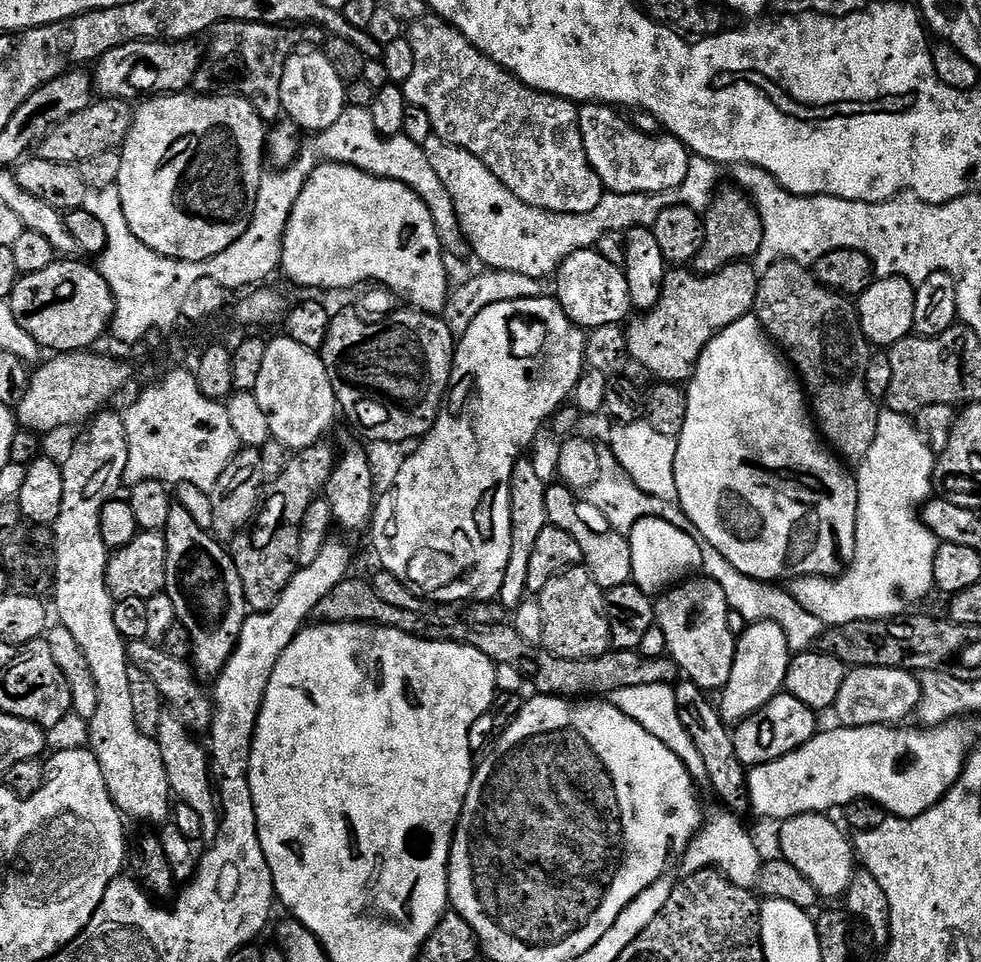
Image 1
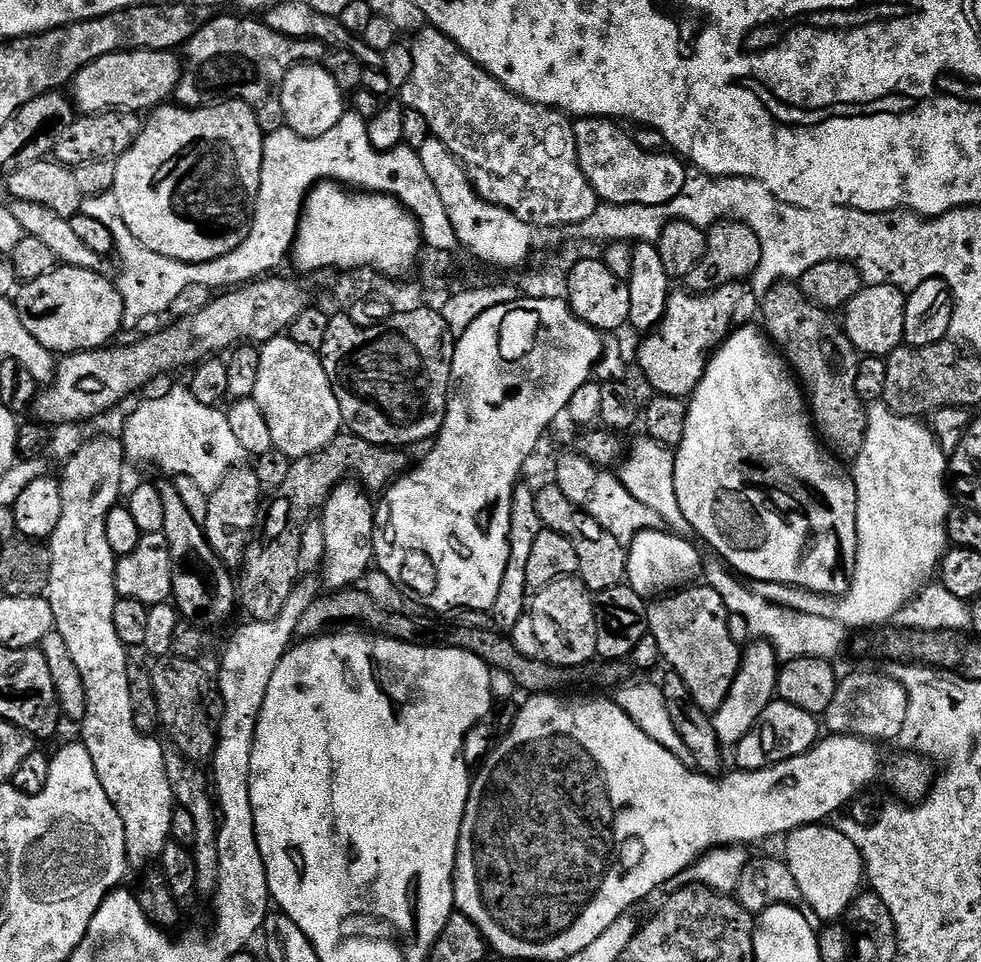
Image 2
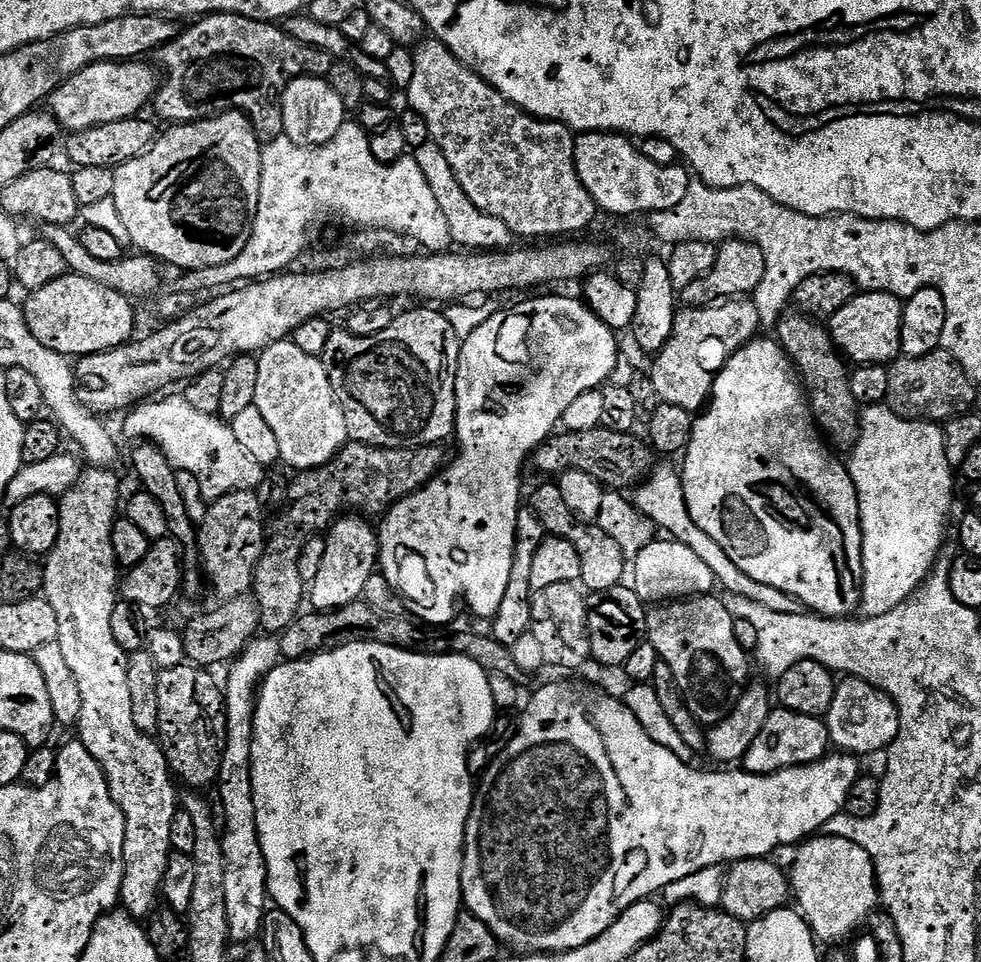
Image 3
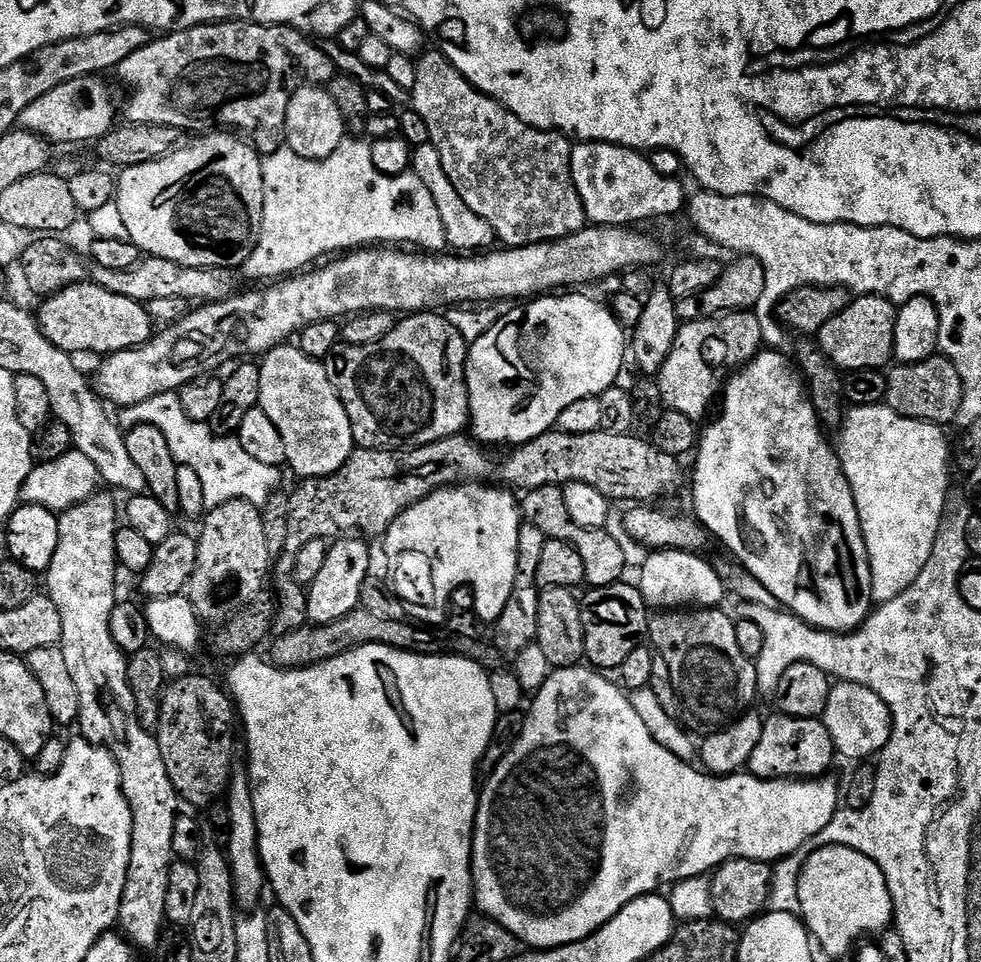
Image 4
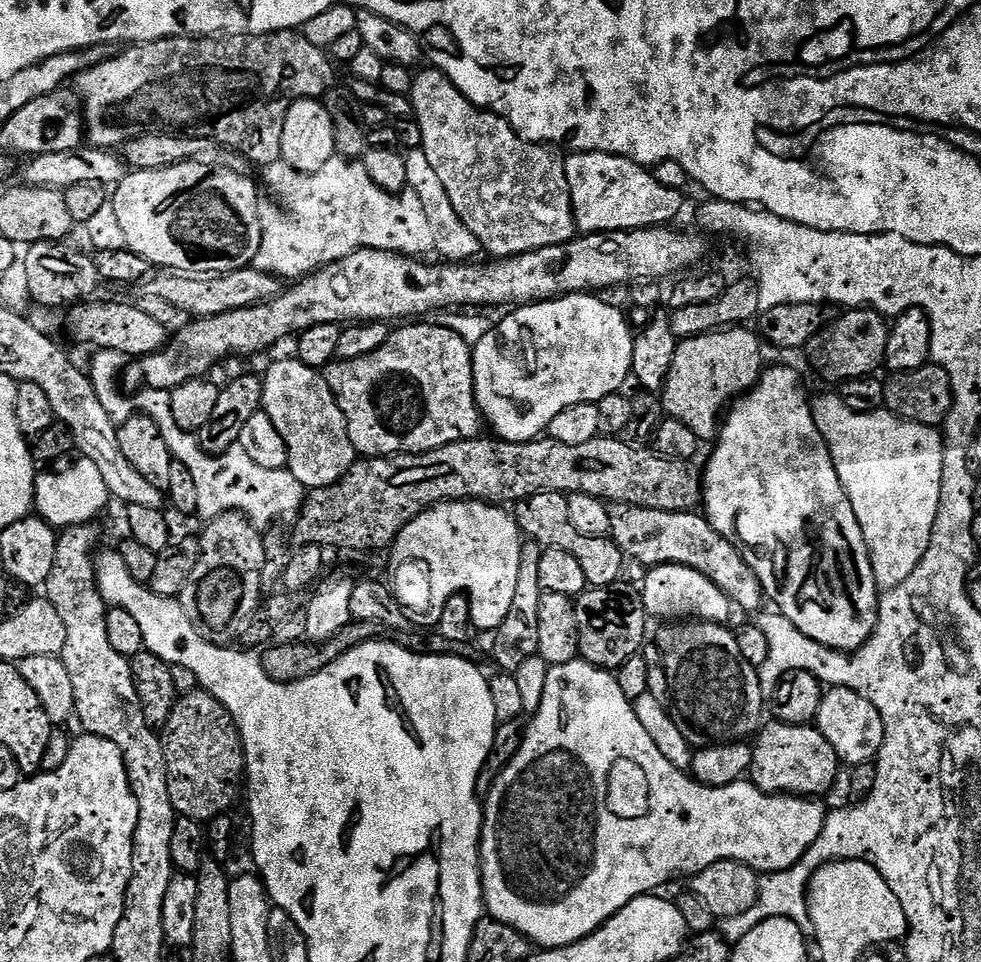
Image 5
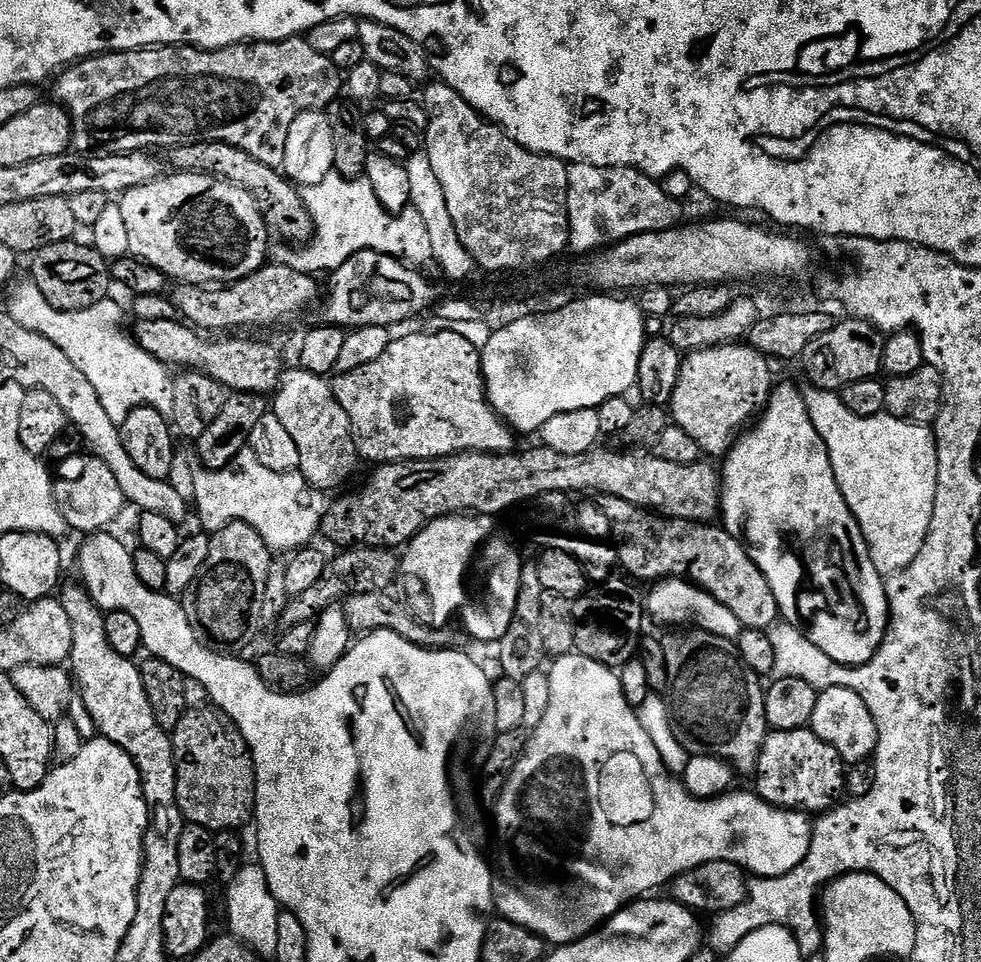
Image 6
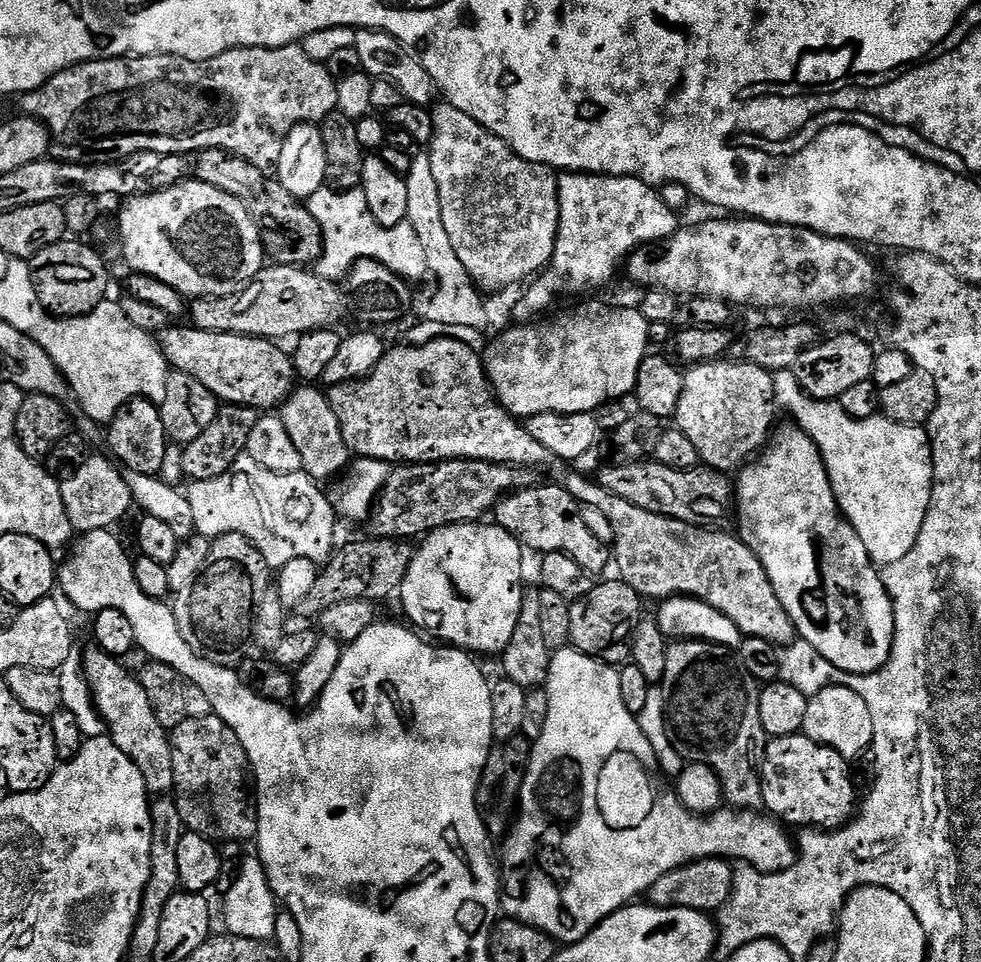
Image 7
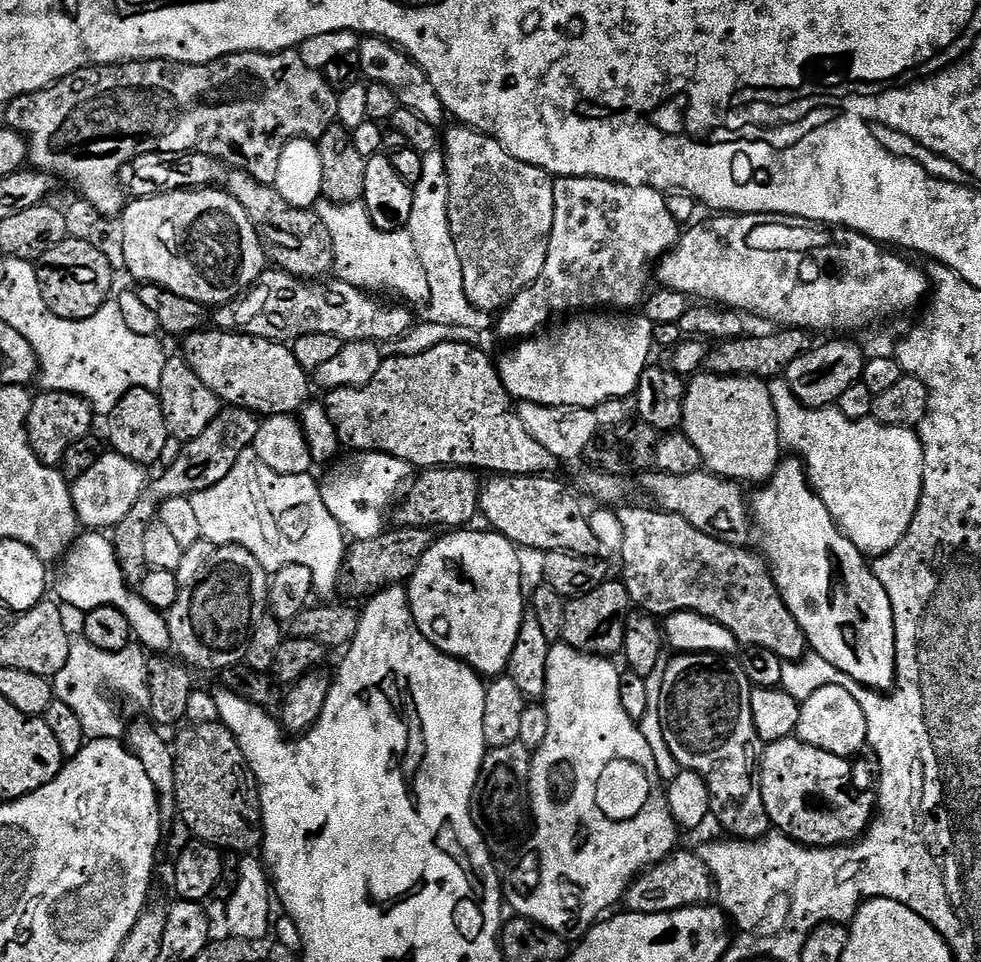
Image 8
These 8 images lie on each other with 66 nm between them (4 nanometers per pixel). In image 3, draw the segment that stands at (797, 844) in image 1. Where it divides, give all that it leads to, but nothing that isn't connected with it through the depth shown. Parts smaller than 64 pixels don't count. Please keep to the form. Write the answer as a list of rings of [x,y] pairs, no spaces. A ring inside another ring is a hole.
[[[817,834],[805,839],[795,852],[796,861],[790,867],[790,892],[817,941],[840,940],[877,911],[881,898],[876,868],[862,846],[846,838]]]

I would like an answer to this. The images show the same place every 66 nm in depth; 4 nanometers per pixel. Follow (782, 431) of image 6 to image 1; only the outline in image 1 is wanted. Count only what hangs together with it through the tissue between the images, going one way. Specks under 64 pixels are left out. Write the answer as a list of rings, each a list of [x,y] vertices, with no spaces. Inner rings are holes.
[[[755,314],[738,318],[738,322],[726,326],[704,347],[695,368],[692,369],[692,378],[687,381],[686,391],[688,393],[686,426],[682,426],[676,440],[674,478],[678,486],[676,500],[680,509],[690,518],[690,522],[694,522],[699,539],[710,542],[710,546],[714,546],[714,550],[718,550],[722,558],[730,562],[730,566],[734,566],[752,580],[780,582],[783,576],[788,576],[787,578],[839,576],[852,561],[856,545],[856,511],[858,510],[856,481],[853,473],[847,472],[843,468],[845,465],[826,447],[814,423],[810,400],[799,375],[794,371],[793,365],[782,355],[781,349],[777,347],[772,337],[764,331],[760,319]]]

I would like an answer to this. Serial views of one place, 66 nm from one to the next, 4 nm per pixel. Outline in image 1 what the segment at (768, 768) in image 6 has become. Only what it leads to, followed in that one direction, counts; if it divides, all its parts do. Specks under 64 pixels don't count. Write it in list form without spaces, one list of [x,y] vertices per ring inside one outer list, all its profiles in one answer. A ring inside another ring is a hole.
[[[781,690],[754,715],[748,716],[731,729],[734,754],[746,766],[774,762],[810,742],[810,738],[818,731],[816,716],[817,713],[810,706],[806,706],[806,702],[798,702],[798,698]]]

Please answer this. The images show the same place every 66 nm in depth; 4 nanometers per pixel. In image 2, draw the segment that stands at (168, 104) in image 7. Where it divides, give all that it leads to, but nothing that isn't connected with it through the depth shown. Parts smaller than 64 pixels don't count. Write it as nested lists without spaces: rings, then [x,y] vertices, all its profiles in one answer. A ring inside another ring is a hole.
[[[232,14],[236,16],[213,15],[207,24],[203,24],[190,38],[182,49],[182,67],[180,69],[180,81],[174,93],[174,100],[182,108],[206,108],[222,100],[241,100],[246,102],[254,110],[254,114],[260,123],[260,129],[265,134],[277,132],[285,127],[284,111],[280,101],[280,87],[286,78],[286,74],[296,64],[308,62],[315,52],[315,41],[292,40],[288,36],[278,34],[270,30],[259,19],[247,20],[247,15]]]

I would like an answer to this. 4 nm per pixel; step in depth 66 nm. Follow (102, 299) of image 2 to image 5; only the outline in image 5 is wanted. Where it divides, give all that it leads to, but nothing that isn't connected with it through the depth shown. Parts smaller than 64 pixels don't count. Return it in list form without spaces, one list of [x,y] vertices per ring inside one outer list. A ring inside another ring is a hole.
[[[92,298],[87,302],[73,304],[67,309],[68,328],[80,344],[93,344],[93,349],[120,352],[126,358],[148,356],[159,352],[170,339],[169,329],[162,322],[154,322],[135,303],[119,304],[116,300]]]

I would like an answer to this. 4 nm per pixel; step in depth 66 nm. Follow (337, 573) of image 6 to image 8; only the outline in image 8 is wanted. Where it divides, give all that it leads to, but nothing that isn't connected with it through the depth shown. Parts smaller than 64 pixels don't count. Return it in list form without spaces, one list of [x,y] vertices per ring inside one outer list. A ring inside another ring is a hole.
[[[393,527],[381,536],[369,540],[355,541],[344,553],[344,568],[340,571],[339,591],[348,596],[371,598],[385,588],[407,585],[418,570],[426,550],[430,550],[434,539],[431,528]]]

